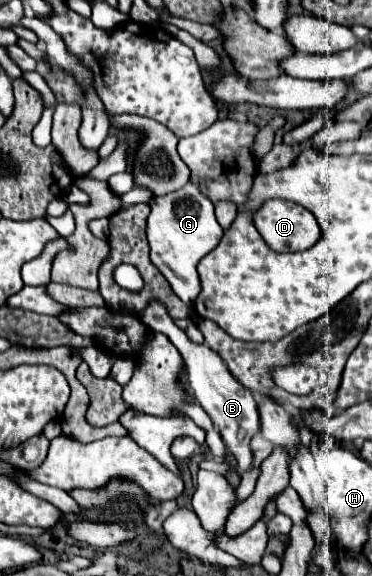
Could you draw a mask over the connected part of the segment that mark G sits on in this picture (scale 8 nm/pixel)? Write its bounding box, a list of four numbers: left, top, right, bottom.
[146,177,222,305]

